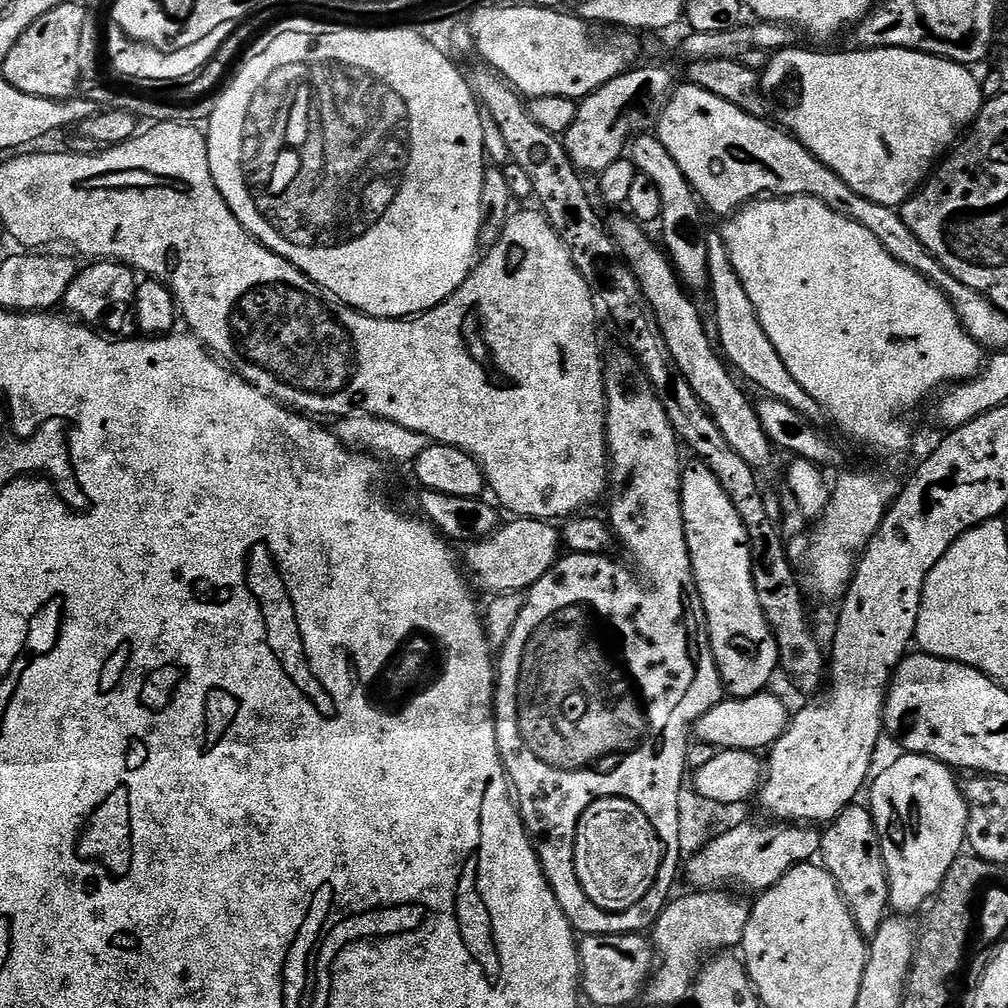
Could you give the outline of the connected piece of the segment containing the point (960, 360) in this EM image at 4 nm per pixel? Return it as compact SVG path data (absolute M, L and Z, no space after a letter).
M785 196L783 198L761 198L752 201L750 204L744 205L735 214L727 217L723 221L722 235L726 242L726 250L730 254L730 262L734 262L734 270L738 270L738 278L742 278L742 286L746 286L746 294L750 294L750 302L754 302L754 310L758 314L758 322L762 322L762 330L766 330L766 338L770 338L770 342L774 342L774 350L778 350L778 354L782 358L782 362L786 362L786 370L790 370L790 375L794 377L794 382L798 382L798 386L802 386L802 390L806 390L806 394L810 394L810 398L814 398L814 402L818 402L818 406L822 406L826 413L827 419L832 419L850 439L856 444L865 444L868 448L873 448L876 452L885 452L888 456L896 456L899 452L904 452L912 444L912 428L903 420L903 416L907 412L912 412L931 392L939 393L945 386L951 386L979 374L980 369L986 363L985 349L980 347L978 342L974 342L974 338L970 338L961 326L960 320L956 317L956 311L952 309L952 304L948 297L936 287L932 281L926 279L920 272L915 272L902 262L898 262L890 253L884 249L882 242L878 242L878 238L874 238L874 234L870 234L870 230L866 230L866 226L858 226L858 222L854 222L850 218L846 218L842 214L834 214L834 210L830 210L830 206L826 206L818 198L813 196Z

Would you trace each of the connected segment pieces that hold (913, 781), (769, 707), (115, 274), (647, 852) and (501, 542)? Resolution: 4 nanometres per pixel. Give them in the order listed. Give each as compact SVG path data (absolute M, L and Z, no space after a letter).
M900 754L889 768L879 772L880 769L870 784L870 811L876 823L882 858L886 862L888 902L893 913L908 914L904 912L916 912L920 907L923 909L939 893L948 877L950 866L954 866L954 862L965 851L968 839L968 803L961 781L956 781L957 773L929 756Z
M765 690L756 696L747 696L741 700L735 698L725 698L716 704L707 712L702 714L702 718L698 718L694 725L694 736L699 743L709 744L711 748L717 750L742 750L743 752L759 753L760 748L763 750L771 749L773 744L778 742L778 738L782 738L782 734L788 728L790 719L790 711L776 696L771 696L771 691Z
M96 260L89 268L81 267L64 295L63 311L93 330L120 334L130 324L130 308L136 297L137 273L116 260Z
M611 796L595 800L579 819L578 830L575 832L575 872L586 896L608 913L625 912L645 897L656 881L663 854L660 833L654 830L646 814L628 799Z
M527 518L509 521L509 524L508 521L501 523L491 536L469 543L468 553L462 556L462 564L471 583L487 594L523 593L533 588L562 556L562 532L555 523Z

